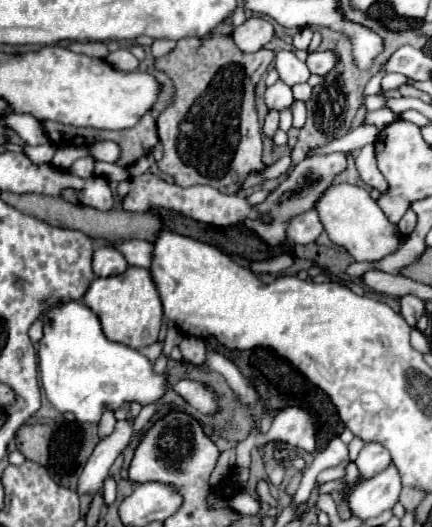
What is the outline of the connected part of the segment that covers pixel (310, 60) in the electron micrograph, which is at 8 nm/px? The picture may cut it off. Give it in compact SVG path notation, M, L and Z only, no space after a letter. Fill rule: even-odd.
M310 52L306 58L306 66L308 66L310 74L318 74L318 76L324 76L326 72L330 72L330 68L334 68L334 64L336 64L334 52Z

